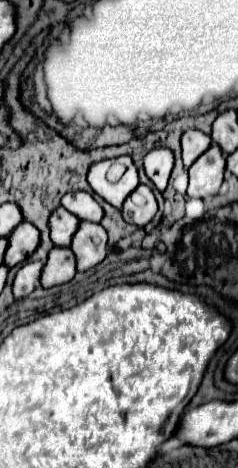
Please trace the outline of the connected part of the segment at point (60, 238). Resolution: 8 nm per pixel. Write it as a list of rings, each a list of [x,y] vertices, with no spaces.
[[[56,208],[56,212],[52,212],[48,226],[50,226],[50,240],[54,242],[54,246],[68,246],[76,228],[78,228],[80,220],[70,214],[66,208]]]

